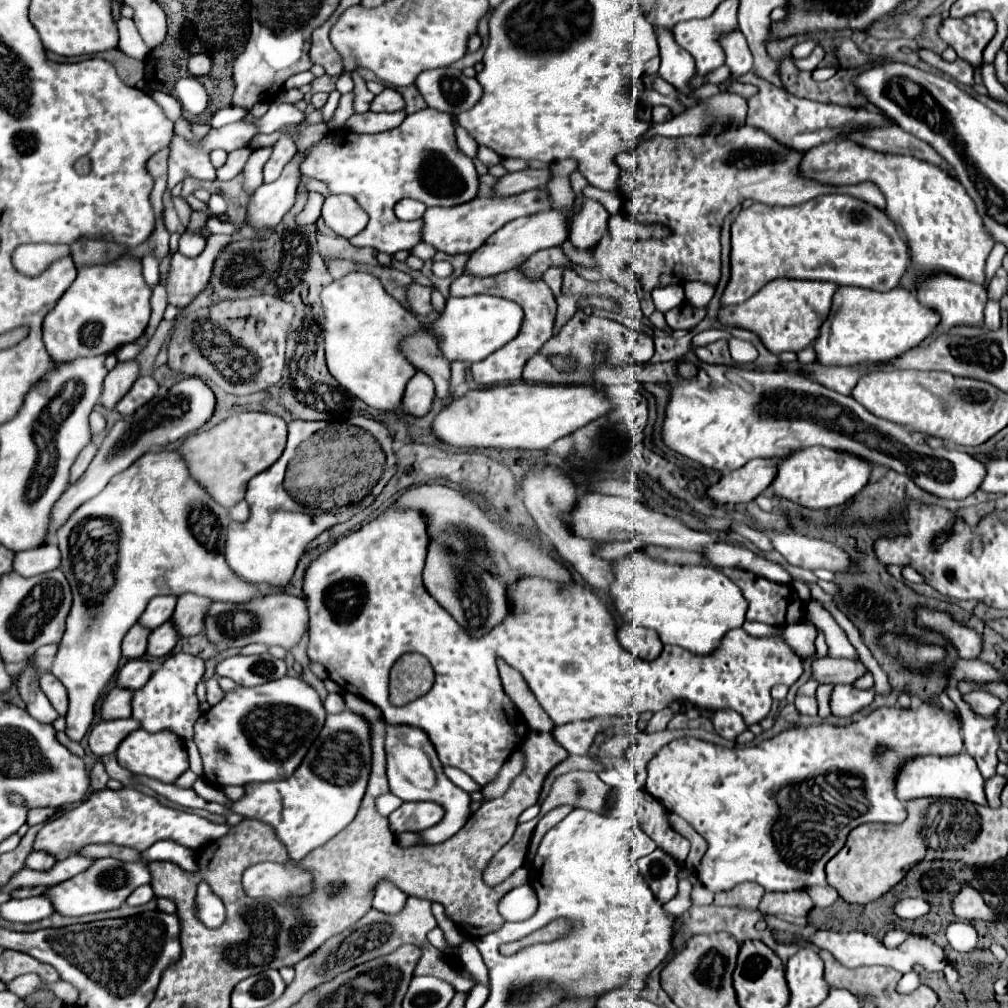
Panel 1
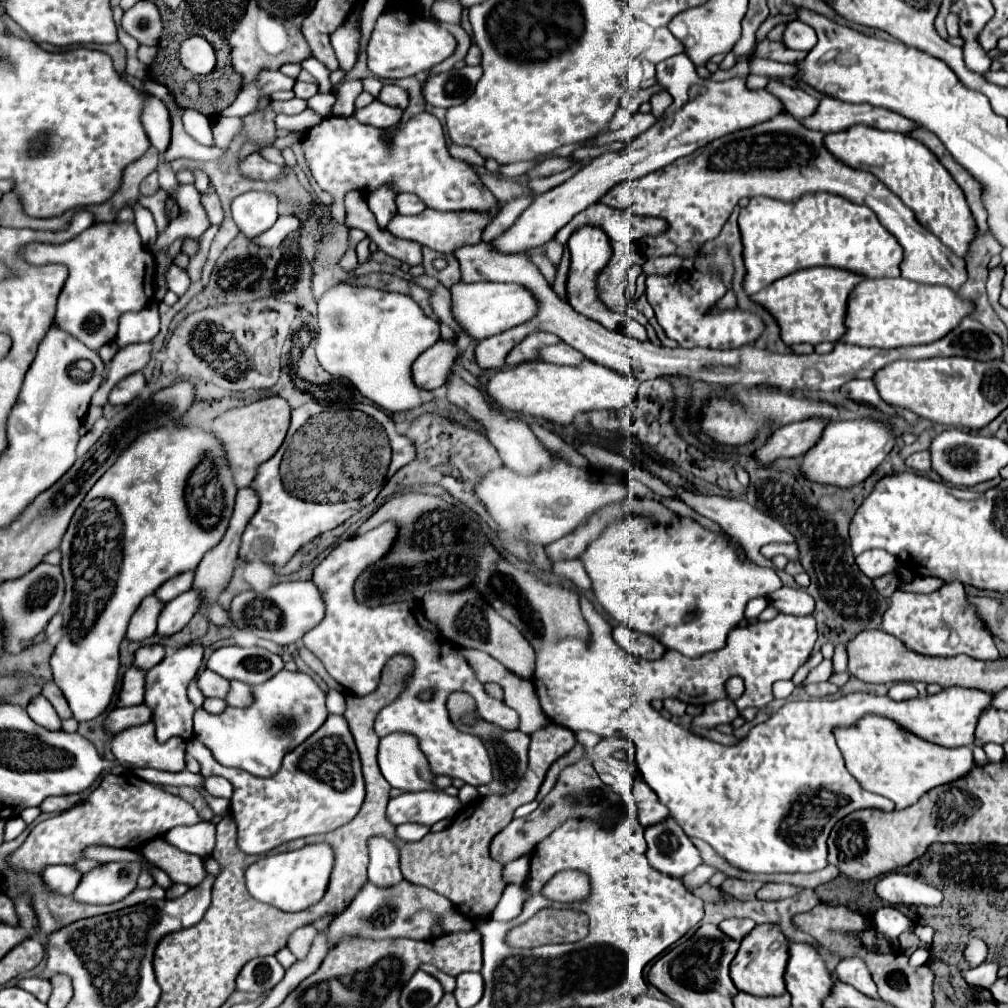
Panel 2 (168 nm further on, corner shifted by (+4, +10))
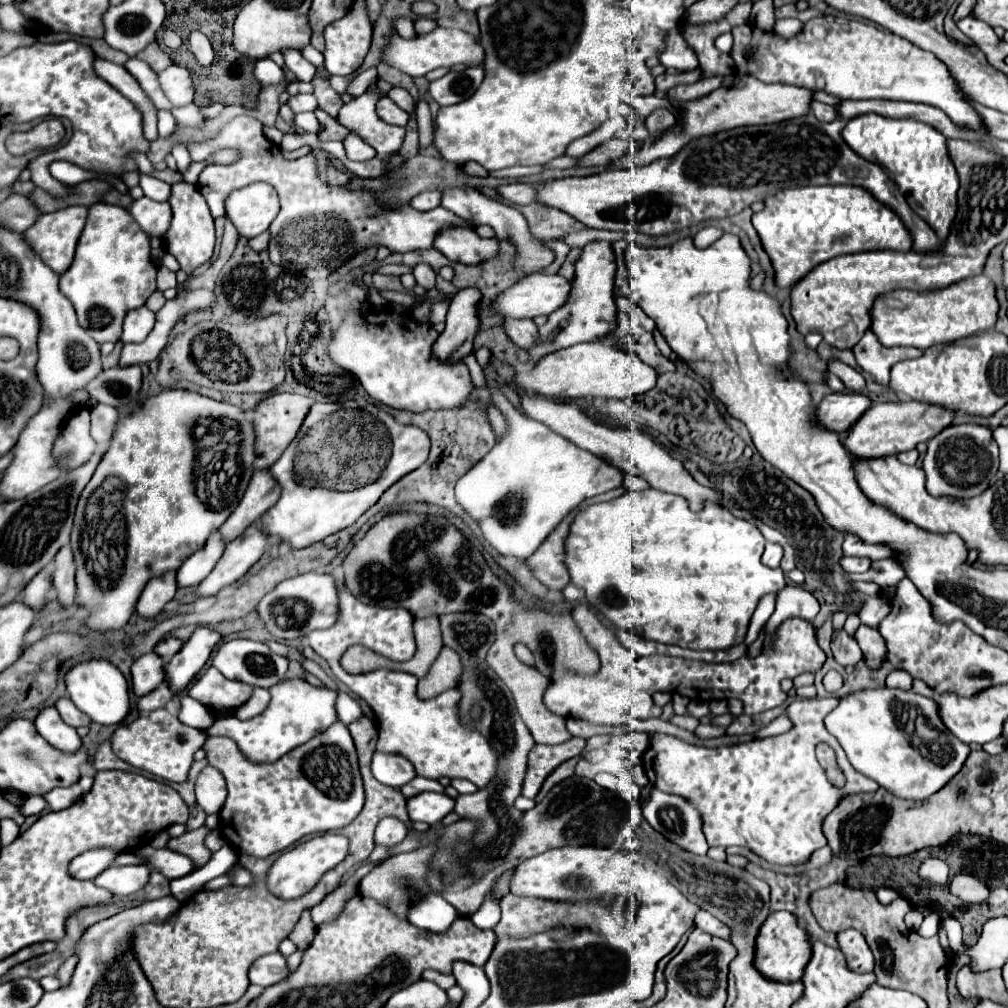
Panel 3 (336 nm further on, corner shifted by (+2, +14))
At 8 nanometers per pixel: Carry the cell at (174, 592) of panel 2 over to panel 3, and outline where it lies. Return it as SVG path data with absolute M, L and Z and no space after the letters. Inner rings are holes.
M213 532L213 538L207 540L207 544L197 550L193 556L189 556L183 566L177 570L177 586L179 588L189 588L189 586L197 586L217 564L217 560L221 558L225 550L225 544L219 536L219 532Z

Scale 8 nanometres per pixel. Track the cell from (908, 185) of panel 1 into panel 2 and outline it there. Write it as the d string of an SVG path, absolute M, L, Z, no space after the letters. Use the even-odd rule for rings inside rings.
M851 126L843 132L825 136L827 150L851 168L869 170L875 174L891 192L895 192L905 206L915 212L915 218L933 232L947 248L951 248L957 256L965 256L969 250L969 242L975 236L975 220L965 202L965 194L953 176L943 168L937 156L919 140L909 134L899 132L883 132L871 126Z

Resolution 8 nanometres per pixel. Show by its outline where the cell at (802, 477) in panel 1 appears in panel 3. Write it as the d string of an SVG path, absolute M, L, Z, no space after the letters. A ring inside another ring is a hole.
M899 402L899 404L873 404L863 416L851 424L847 436L843 440L843 448L857 460L885 458L891 454L901 454L913 450L919 442L925 442L937 436L943 428L947 428L953 420L955 412L947 408L927 406L919 402Z

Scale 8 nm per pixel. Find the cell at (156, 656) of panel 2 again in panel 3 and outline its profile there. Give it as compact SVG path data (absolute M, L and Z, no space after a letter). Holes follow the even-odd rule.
M167 638L167 640L161 640L161 642L157 642L155 644L155 648L153 648L153 652L157 654L157 656L161 656L163 660L169 660L171 656L175 656L175 652L181 648L181 640L177 640L177 638Z

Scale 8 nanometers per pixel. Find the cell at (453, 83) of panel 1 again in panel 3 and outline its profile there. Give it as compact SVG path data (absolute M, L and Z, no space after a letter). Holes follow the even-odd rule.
M471 66L463 72L451 70L443 78L433 80L429 92L439 106L451 106L469 98L479 88L481 82L483 82L483 68Z

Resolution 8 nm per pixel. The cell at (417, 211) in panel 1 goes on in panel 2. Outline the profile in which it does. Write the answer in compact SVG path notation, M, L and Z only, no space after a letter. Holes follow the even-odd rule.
M399 194L397 196L397 212L399 214L421 214L427 206L415 194Z

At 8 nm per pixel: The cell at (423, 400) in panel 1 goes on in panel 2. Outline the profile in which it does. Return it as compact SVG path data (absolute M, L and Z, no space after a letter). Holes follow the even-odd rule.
M439 340L435 346L427 348L413 364L413 380L419 388L425 388L425 390L437 390L441 388L445 382L447 382L447 376L453 372L453 364L455 360L459 358L459 346L455 340Z

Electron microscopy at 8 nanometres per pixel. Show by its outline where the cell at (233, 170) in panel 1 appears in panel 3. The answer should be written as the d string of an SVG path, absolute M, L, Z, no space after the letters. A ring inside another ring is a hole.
M159 110L157 118L159 118L159 136L169 138L177 130L177 120L169 110Z

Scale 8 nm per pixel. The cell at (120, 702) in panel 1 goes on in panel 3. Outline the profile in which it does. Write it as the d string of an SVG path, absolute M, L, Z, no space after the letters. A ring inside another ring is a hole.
M155 652L139 656L131 666L131 678L135 696L145 696L153 692L165 678L163 660Z

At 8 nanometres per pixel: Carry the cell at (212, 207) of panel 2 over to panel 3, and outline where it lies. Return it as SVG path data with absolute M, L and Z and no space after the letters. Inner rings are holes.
M237 116L233 118L219 134L217 138L203 142L203 144L189 144L189 152L193 162L205 160L209 154L213 154L219 148L237 148L241 152L241 158L231 164L231 166L207 166L201 174L199 174L199 182L197 188L199 192L205 196L213 218L221 218L225 216L225 200L233 190L239 190L243 186L249 186L253 182L267 182L271 184L279 198L281 198L281 212L277 214L277 218L273 220L269 232L271 232L271 244L269 244L269 256L275 264L281 264L285 268L297 270L303 276L307 276L309 280L313 278L327 278L337 266L341 266L349 256L361 252L363 248L377 244L377 246L387 246L391 252L409 252L409 250L423 250L423 248L433 248L433 242L437 238L437 234L445 228L453 228L453 226L469 226L473 228L473 224L469 224L467 220L455 216L453 212L445 210L443 206L437 206L433 210L427 212L417 212L415 208L409 208L409 204L399 206L395 210L383 210L381 206L375 202L375 198L369 192L363 190L345 190L341 186L329 186L323 180L319 180L317 176L317 166L315 166L315 158L313 154L307 154L299 160L285 160L281 156L281 150L277 144L273 144L271 140L267 140L263 136L263 124L251 116Z

